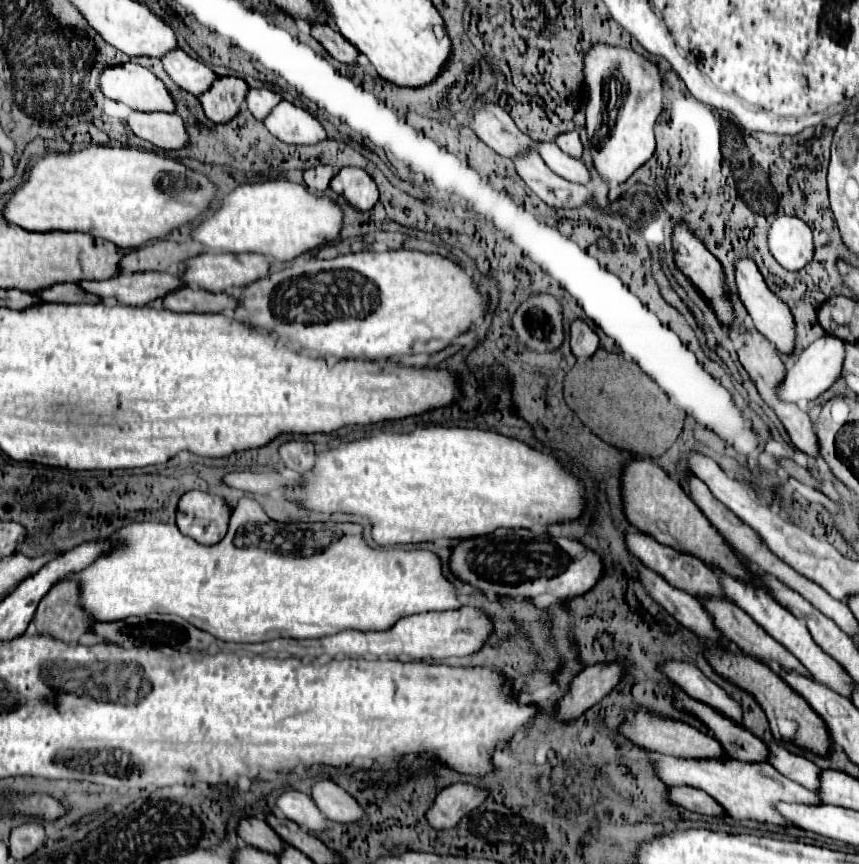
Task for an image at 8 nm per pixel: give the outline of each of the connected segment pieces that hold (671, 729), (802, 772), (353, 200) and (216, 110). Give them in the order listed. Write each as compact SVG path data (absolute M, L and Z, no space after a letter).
M637 709L629 719L625 719L625 723L621 725L621 733L627 735L633 743L643 745L651 751L659 751L663 755L671 755L671 757L691 757L691 759L725 759L725 751L721 747L721 743L709 735L703 735L701 731L697 731L695 727L681 723L681 721L673 721L673 719L663 719L657 715L651 715L643 709Z
M769 743L769 751L771 751L771 757L769 757L769 763L779 769L787 779L811 789L811 791L817 791L819 787L819 767L815 763L811 763L809 759L805 757L799 757L799 755L793 755L789 753L787 749L779 747L777 743Z
M343 167L331 179L331 189L335 193L341 193L345 197L345 201L359 211L371 209L379 199L375 181L371 179L371 175L367 171L363 171L359 167Z
M221 77L217 85L213 85L207 93L199 95L199 101L211 121L227 123L239 113L239 107L245 101L247 91L249 87L243 79Z

